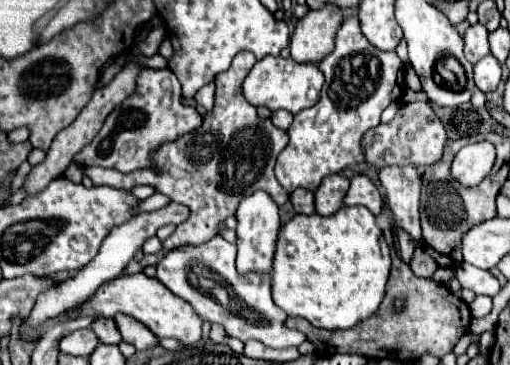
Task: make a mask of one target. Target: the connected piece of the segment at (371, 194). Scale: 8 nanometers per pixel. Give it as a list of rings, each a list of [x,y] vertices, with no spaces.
[[[355,175],[351,179],[351,187],[345,195],[345,205],[363,205],[373,215],[379,215],[381,207],[383,207],[383,197],[381,197],[379,189],[371,183],[369,177]]]

